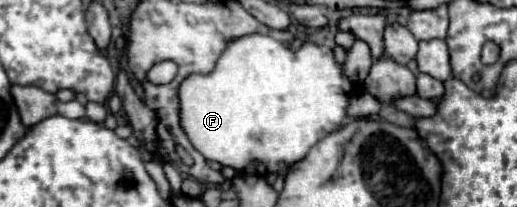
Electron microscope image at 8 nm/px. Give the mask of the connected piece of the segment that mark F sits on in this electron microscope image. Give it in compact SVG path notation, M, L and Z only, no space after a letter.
M253 33L231 41L211 73L195 73L181 83L181 127L193 147L209 161L219 161L235 169L257 169L245 171L257 175L283 173L289 165L301 161L319 139L345 121L345 109L353 93L355 85L343 77L331 49L303 43L297 51L291 51L269 35Z

